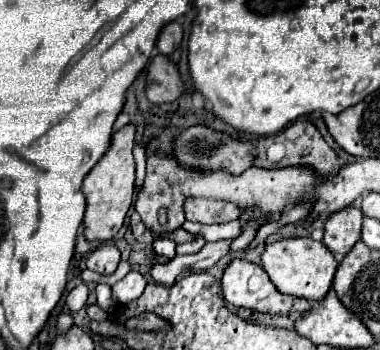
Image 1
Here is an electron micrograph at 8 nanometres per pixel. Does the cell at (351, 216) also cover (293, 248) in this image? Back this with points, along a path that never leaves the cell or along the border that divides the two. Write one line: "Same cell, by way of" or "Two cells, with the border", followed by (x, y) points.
Two cells, with the border (322, 241), (324, 242), (324, 245), (326, 245), (326, 247), (334, 254), (334, 257), (336, 257), (336, 259), (339, 262)

